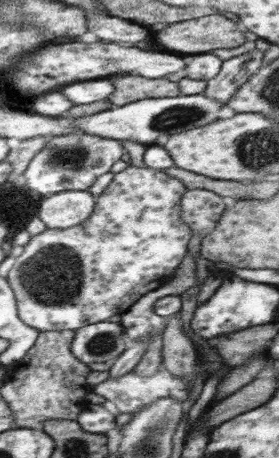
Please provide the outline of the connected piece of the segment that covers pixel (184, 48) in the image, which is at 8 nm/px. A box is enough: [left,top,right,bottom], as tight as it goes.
[156,16,242,54]

